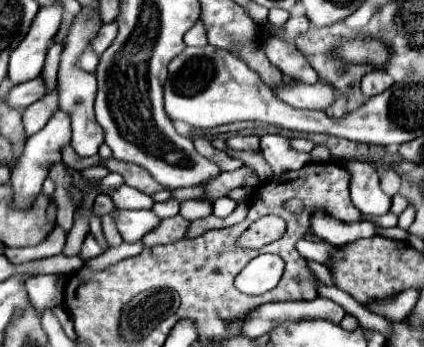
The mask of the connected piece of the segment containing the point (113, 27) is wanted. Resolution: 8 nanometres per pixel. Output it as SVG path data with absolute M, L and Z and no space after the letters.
M115 22L103 24L103 26L99 28L99 32L95 34L95 38L91 38L89 46L91 46L91 50L93 50L95 54L101 56L101 54L111 46L111 42L113 42L115 36L117 36L117 24L115 24Z

